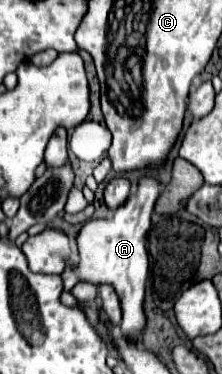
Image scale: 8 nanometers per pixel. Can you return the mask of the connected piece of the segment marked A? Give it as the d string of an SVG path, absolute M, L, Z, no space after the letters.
M142 176L138 182L138 190L132 196L128 196L128 200L118 210L114 210L114 218L84 222L76 236L78 262L62 272L64 290L74 288L78 282L90 282L94 286L112 284L114 292L120 296L120 308L122 308L120 332L130 342L138 342L146 326L142 308L144 288L148 278L146 234L150 230L150 216L158 194L160 194L160 180L152 176Z

